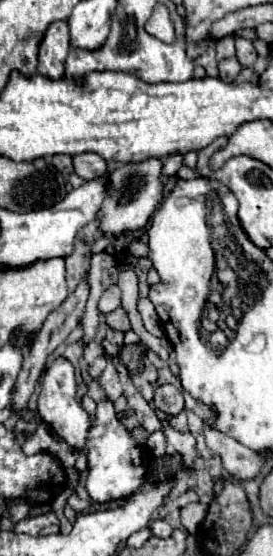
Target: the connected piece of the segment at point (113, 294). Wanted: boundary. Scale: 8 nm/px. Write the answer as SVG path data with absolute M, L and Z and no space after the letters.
M112 285L110 289L104 291L98 309L100 309L104 315L108 315L108 313L112 313L112 311L118 309L118 307L120 307L120 289L118 289L116 285Z

